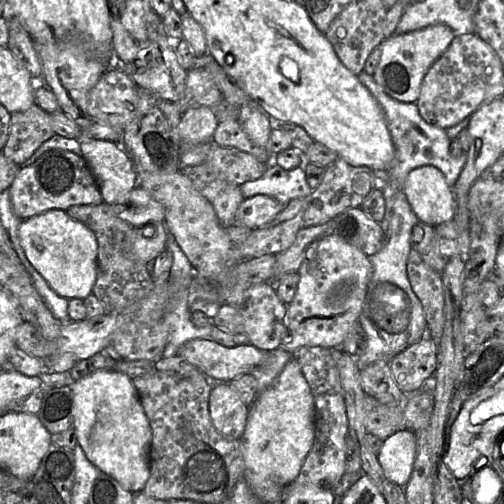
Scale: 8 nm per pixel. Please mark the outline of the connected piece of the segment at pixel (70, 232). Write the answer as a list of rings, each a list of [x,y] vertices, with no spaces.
[[[48,210],[22,220],[19,238],[25,256],[48,285],[66,299],[84,299],[96,280],[98,244],[94,233],[63,210]]]

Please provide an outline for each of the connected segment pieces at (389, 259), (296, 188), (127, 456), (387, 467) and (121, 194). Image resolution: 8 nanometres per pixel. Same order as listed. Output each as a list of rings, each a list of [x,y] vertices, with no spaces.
[[[365,71],[358,75],[358,79],[379,103],[395,148],[394,158],[386,171],[376,173],[382,174],[382,191],[385,198],[385,215],[379,223],[384,233],[384,243],[377,253],[368,256],[372,270],[359,317],[365,349],[353,355],[358,367],[363,369],[377,360],[389,362],[395,355],[425,337],[428,332],[422,304],[407,276],[406,264],[411,249],[411,231],[419,220],[404,193],[406,178],[416,168],[432,166],[443,174],[446,183],[451,183],[454,187],[466,162],[466,153],[453,157],[450,154],[451,140],[445,129],[426,122],[420,115],[416,103],[400,102],[390,97],[377,84],[374,76]]]
[[[304,161],[292,170],[267,164],[266,171],[259,179],[246,182],[240,188],[244,199],[265,195],[283,207],[294,199],[308,197],[312,192],[306,180]]]
[[[113,369],[99,370],[75,381],[71,391],[74,399],[73,429],[86,457],[125,489],[142,493],[150,476],[151,428],[132,379]]]
[[[404,429],[384,440],[377,456],[385,476],[405,487],[414,469],[416,454],[416,435],[413,431]]]
[[[98,139],[78,140],[81,156],[97,180],[103,203],[117,203],[138,186],[134,163],[119,143]]]

